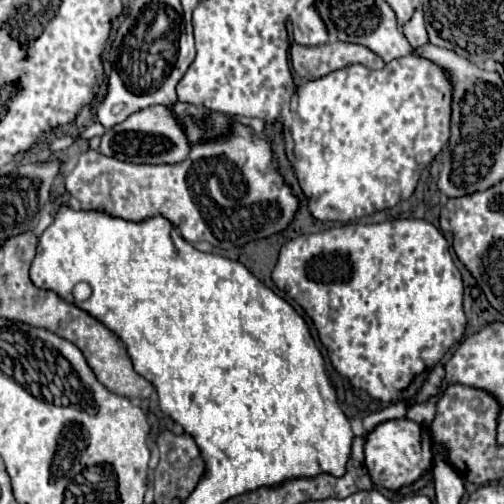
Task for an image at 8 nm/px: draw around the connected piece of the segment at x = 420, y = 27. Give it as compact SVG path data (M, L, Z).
M420 7L414 11L414 15L410 17L410 21L406 21L406 23L402 25L402 31L404 31L408 43L410 43L414 49L428 43L428 35L426 35L426 27L424 27L424 13L422 13Z

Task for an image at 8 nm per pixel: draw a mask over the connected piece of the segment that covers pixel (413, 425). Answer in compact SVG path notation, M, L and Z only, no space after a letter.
M406 417L390 419L366 433L364 457L366 457L366 469L374 485L394 491L414 483L432 465L432 435L426 427Z

